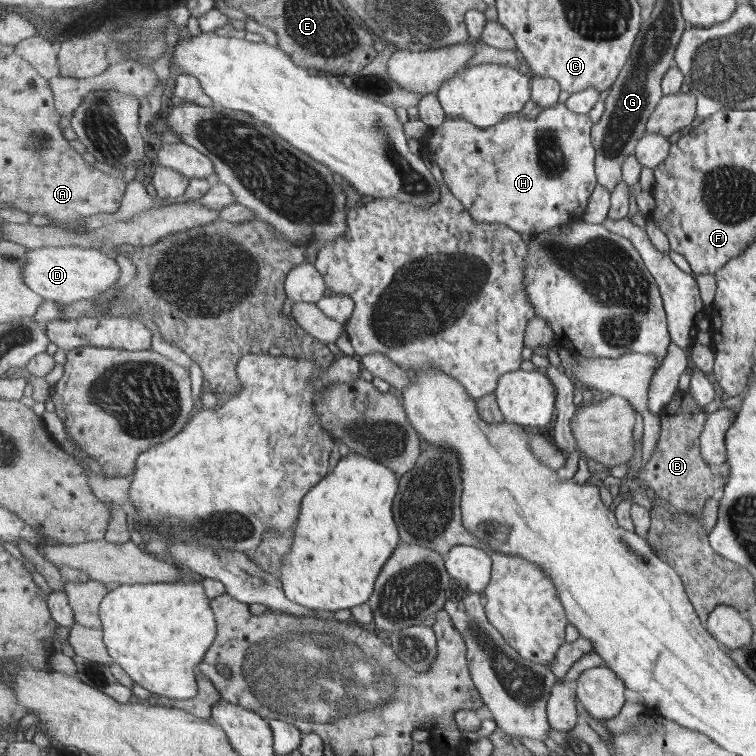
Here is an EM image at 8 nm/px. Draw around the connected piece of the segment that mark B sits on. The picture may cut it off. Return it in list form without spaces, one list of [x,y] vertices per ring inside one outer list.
[[[679,391],[667,408],[661,414],[661,436],[653,457],[642,464],[640,480],[644,480],[661,498],[675,504],[685,512],[700,512],[704,503],[713,494],[713,474],[704,460],[699,458],[700,448],[697,448],[697,436],[703,426],[703,412],[689,412],[693,400],[687,392]]]

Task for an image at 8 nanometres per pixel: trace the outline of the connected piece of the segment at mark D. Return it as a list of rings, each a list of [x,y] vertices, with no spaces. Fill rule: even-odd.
[[[72,245],[29,249],[23,265],[25,282],[45,300],[53,300],[63,305],[99,296],[101,292],[105,292],[107,288],[112,288],[115,282],[117,283],[119,274],[121,270],[115,258],[108,258],[104,250]]]

